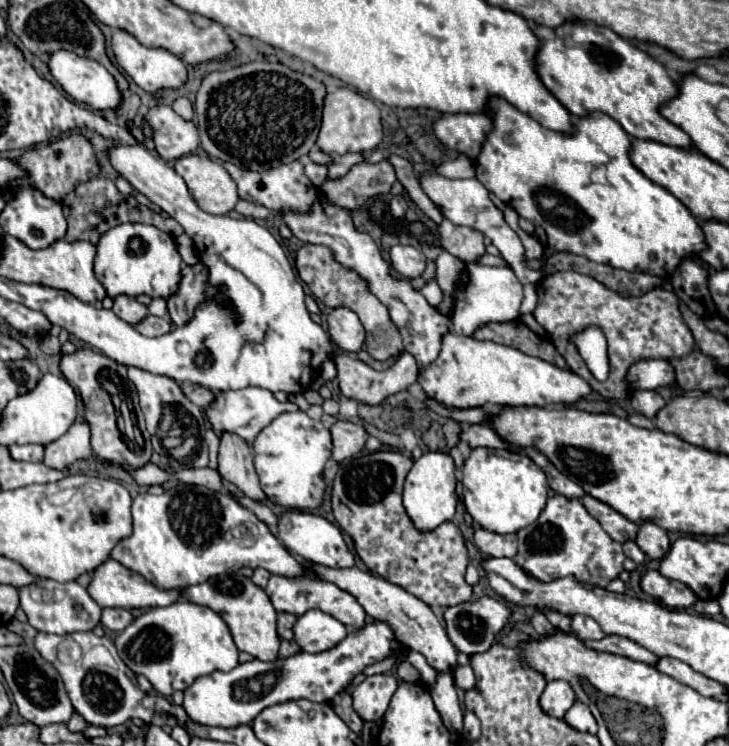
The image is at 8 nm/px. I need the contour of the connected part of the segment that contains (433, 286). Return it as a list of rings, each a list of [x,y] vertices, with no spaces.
[[[431,280],[431,282],[427,284],[427,302],[429,302],[431,306],[437,306],[437,304],[441,302],[441,298],[443,298],[443,294],[441,294],[437,282]]]

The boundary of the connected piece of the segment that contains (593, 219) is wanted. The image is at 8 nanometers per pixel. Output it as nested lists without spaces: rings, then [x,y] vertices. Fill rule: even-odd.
[[[497,96],[489,98],[487,112],[493,128],[487,132],[483,148],[475,158],[477,180],[499,200],[511,202],[507,206],[519,216],[541,226],[539,242],[547,256],[555,252],[573,252],[627,272],[647,272],[651,276],[669,278],[685,256],[695,256],[695,252],[705,248],[699,222],[671,192],[653,184],[631,164],[631,136],[607,114],[591,112],[585,118],[577,118],[575,132],[553,132],[533,118],[523,116],[523,112]],[[597,166],[607,168],[609,184],[593,184],[589,180],[589,170]]]

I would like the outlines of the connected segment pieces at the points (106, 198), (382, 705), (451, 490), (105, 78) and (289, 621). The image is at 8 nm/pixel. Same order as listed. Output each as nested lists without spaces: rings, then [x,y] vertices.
[[[97,176],[85,184],[79,184],[73,194],[69,194],[63,202],[63,212],[65,212],[65,218],[67,218],[67,224],[69,224],[69,230],[67,230],[67,236],[65,240],[67,242],[77,242],[77,240],[87,240],[87,242],[93,242],[97,244],[99,242],[99,236],[103,236],[103,232],[119,226],[119,224],[125,224],[125,222],[141,222],[141,224],[151,224],[171,236],[181,236],[183,234],[183,228],[179,226],[179,222],[175,222],[173,218],[163,218],[161,214],[149,210],[147,206],[141,206],[133,196],[125,196],[117,190],[115,182],[111,178],[105,178],[105,176]]]
[[[389,674],[367,676],[351,692],[353,708],[365,722],[379,720],[385,714],[395,690],[397,690],[397,680],[393,676]]]
[[[427,452],[419,460],[415,460],[407,480],[405,480],[405,492],[403,492],[403,506],[405,512],[411,516],[411,522],[421,532],[435,530],[439,524],[447,522],[455,514],[457,506],[457,492],[455,492],[455,464],[449,454],[443,452]]]
[[[55,50],[49,54],[47,60],[47,68],[49,74],[59,82],[59,86],[77,102],[89,104],[95,110],[107,110],[107,108],[115,108],[121,100],[119,88],[113,80],[113,76],[95,60],[91,58],[81,58],[75,52],[67,52],[67,50]]]
[[[287,612],[279,614],[279,618],[277,618],[277,634],[283,640],[293,640],[291,628],[295,626],[295,620],[297,620],[297,616],[293,616],[293,614],[287,614]]]

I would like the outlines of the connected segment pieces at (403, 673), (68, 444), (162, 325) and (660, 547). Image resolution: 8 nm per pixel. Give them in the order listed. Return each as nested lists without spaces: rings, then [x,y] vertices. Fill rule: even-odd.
[[[401,662],[399,668],[397,668],[397,674],[399,674],[399,678],[401,678],[403,682],[419,682],[419,680],[421,680],[417,668],[413,668],[409,662]]]
[[[79,418],[65,436],[45,446],[43,464],[55,470],[65,470],[75,460],[87,458],[95,458],[95,452],[91,448],[91,426]]]
[[[147,316],[143,322],[139,322],[135,326],[135,330],[139,330],[143,336],[163,336],[167,332],[171,332],[171,320],[169,318],[157,318],[157,316]]]
[[[641,522],[637,532],[637,544],[649,558],[663,558],[669,552],[669,538],[655,522]]]

